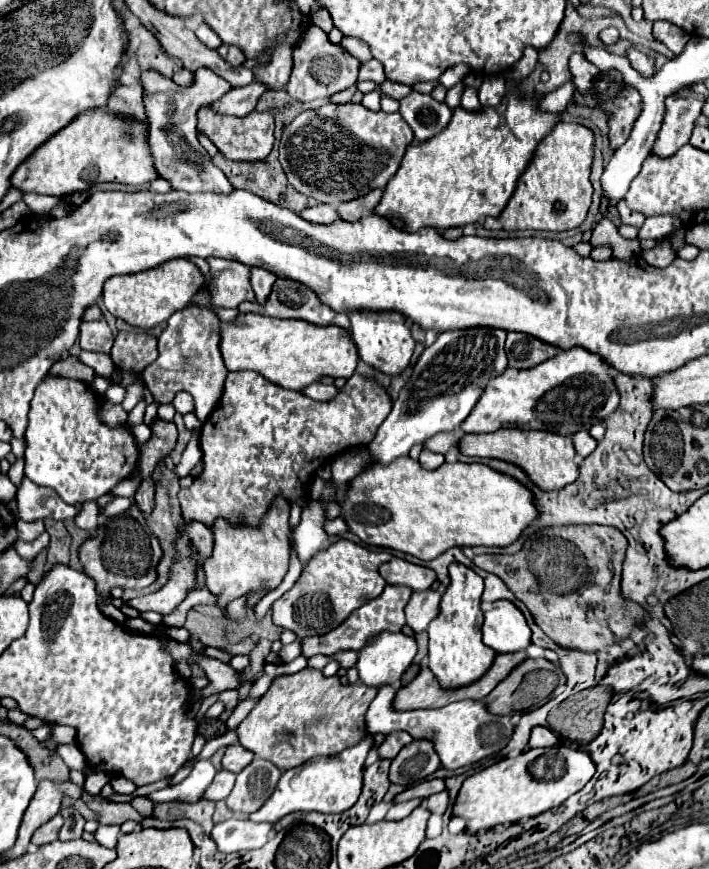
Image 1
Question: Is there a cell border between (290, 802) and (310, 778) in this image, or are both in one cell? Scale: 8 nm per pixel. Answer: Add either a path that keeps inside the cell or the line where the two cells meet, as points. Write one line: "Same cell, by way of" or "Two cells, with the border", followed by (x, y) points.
Same cell, by way of (305, 794)

